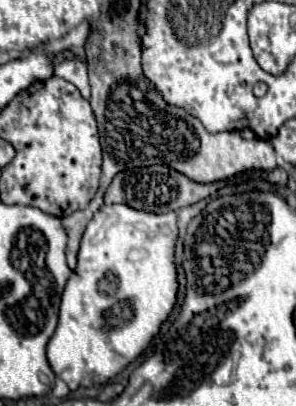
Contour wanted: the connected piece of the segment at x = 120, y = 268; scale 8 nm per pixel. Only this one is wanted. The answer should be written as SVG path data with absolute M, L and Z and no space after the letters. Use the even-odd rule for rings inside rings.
M102 205L88 223L78 267L60 303L58 327L48 341L48 363L68 389L104 385L140 357L176 305L176 213L146 213L128 205Z

